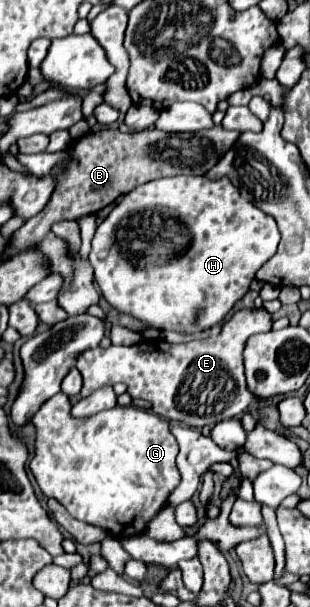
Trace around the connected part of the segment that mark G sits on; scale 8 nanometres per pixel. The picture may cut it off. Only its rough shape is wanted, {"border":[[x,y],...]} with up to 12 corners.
{"border":[[138,407],[32,417],[30,471],[84,523],[144,533],[180,483]]}

